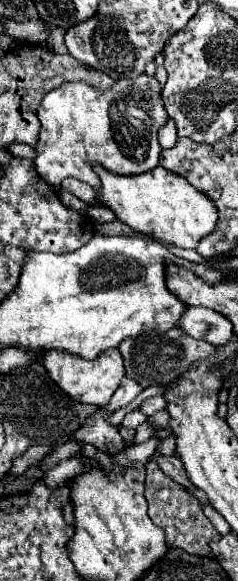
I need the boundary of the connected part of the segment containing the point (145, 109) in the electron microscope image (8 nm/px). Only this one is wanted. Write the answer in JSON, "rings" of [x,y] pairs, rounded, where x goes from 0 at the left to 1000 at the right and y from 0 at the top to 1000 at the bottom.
{"rings":[[[588,127],[571,134],[504,134],[454,155],[403,155],[370,141],[269,141],[210,155],[151,200],[176,213],[151,244],[151,293],[185,313],[244,324],[269,306],[328,306],[420,327],[387,282],[412,279],[445,293],[513,303],[597,299],[664,286],[672,248],[664,220],[706,210],[681,179],[672,145],[655,131]]]}

